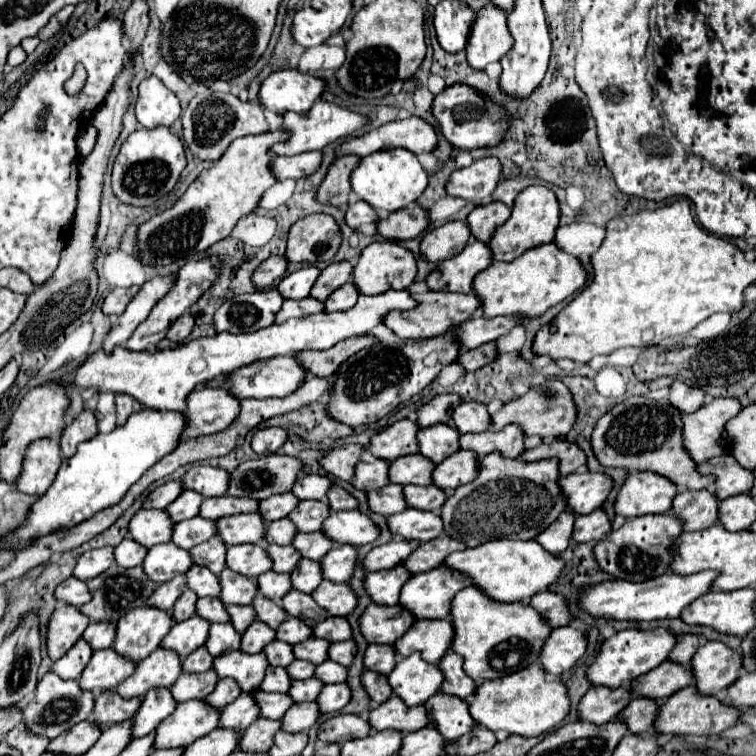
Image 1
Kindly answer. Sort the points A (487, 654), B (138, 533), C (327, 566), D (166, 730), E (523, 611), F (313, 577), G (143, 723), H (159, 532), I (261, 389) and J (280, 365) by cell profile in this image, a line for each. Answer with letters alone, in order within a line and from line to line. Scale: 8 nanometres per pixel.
A E
B H
C
D
F
G
I J

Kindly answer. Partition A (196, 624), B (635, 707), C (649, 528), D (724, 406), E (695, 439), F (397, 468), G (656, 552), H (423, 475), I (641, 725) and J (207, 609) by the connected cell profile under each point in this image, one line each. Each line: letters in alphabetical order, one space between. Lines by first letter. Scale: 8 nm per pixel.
A
B I
C G
D E
F H
J

